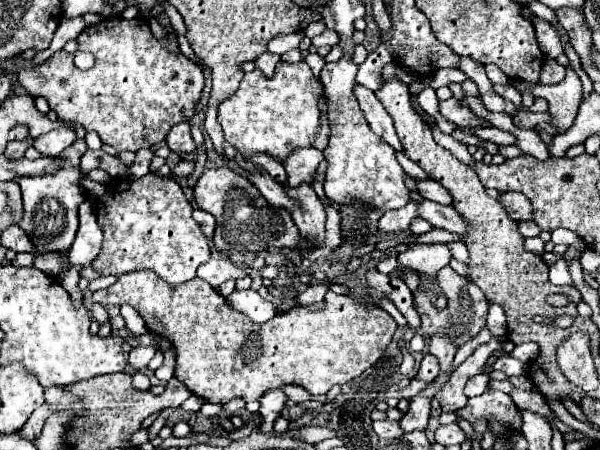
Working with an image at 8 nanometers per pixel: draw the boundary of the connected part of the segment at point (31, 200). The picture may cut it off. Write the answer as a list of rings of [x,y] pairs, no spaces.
[[[78,139],[66,151],[62,151],[60,159],[64,159],[64,165],[56,173],[36,175],[36,177],[18,177],[16,179],[20,189],[22,189],[22,199],[24,199],[24,217],[18,225],[32,239],[36,253],[70,249],[70,245],[76,237],[78,207],[82,201],[86,201],[86,193],[80,187],[80,181],[86,177],[80,171],[80,157],[86,153],[86,149],[88,149],[86,141]]]

